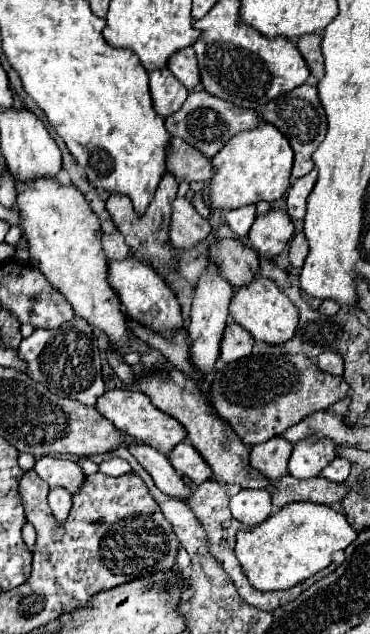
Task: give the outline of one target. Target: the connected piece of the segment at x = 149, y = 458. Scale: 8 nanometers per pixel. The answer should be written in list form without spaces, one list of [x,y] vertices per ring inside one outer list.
[[[132,441],[126,447],[138,459],[138,463],[152,475],[152,479],[160,491],[166,491],[174,499],[186,499],[186,485],[182,481],[182,475],[178,475],[172,469],[172,463],[168,461],[166,455],[162,455],[154,447],[150,447],[146,443],[138,443],[138,441]]]

